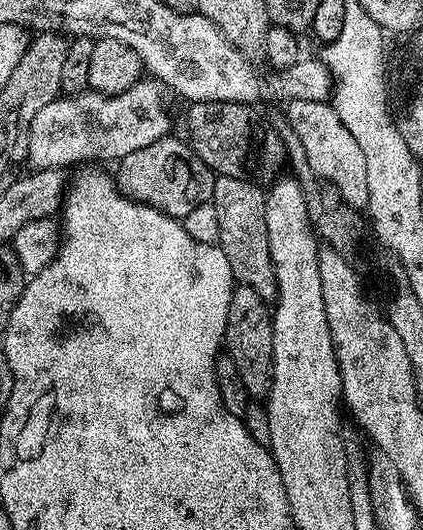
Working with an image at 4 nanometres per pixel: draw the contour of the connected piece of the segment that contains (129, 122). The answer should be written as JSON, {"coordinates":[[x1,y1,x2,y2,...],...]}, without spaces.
{"coordinates":[[142,77,134,85,130,85,130,89,126,89,122,93,117,95,97,95,95,93,83,93,76,95,69,95,67,97,58,97,54,101,50,101,50,105,43,107,36,116,34,116,34,121,30,121,30,137,28,138,28,158,27,162,29,164,33,163,31,166,38,171,45,171,51,167,57,169,69,169,75,163,80,163,79,165,87,164,89,161,100,161,96,159,113,159,113,161,119,161,126,158,130,153,135,153,138,149,146,149,146,145,154,145,154,141,165,138,169,134,168,131,172,127,172,99,173,96,168,90,168,86,158,79,153,79,151,77]]}

